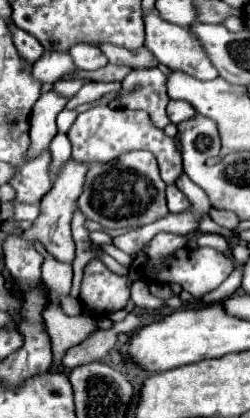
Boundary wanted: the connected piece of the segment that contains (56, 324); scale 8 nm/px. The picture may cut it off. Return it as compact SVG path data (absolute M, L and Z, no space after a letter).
M54 298L44 312L44 322L52 340L52 365L56 368L62 365L61 360L68 348L80 344L96 330L96 320L86 320L84 316L66 316Z

